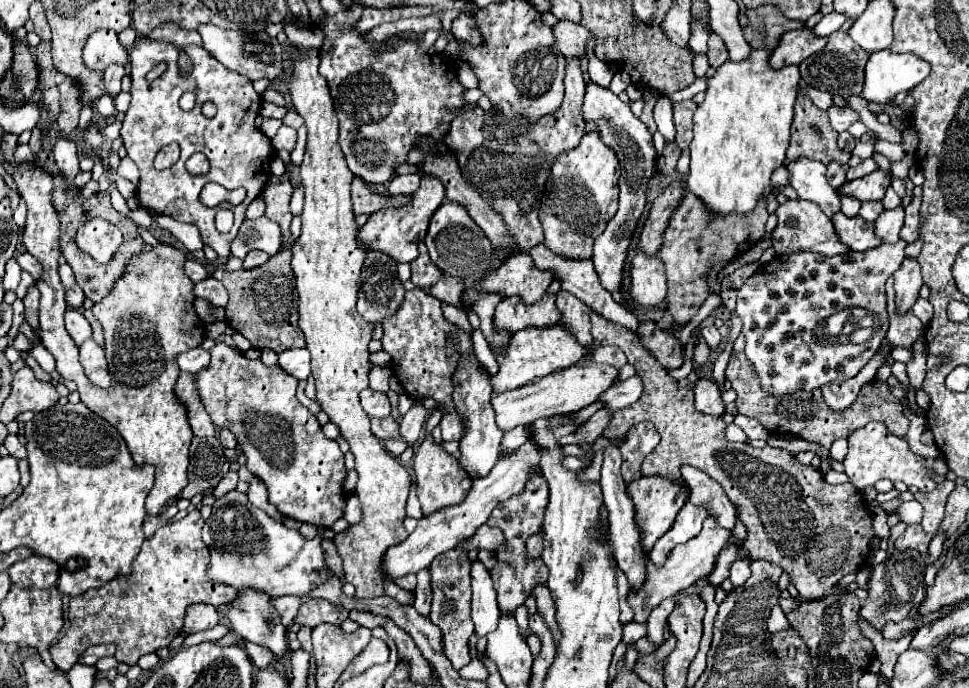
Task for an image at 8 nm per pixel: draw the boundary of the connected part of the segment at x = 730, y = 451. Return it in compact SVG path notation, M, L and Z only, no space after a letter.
M588 308L588 314L596 346L618 346L626 354L628 364L636 368L636 376L644 386L638 402L612 412L604 436L610 440L621 439L632 424L646 420L652 422L662 436L656 450L642 462L642 476L660 476L674 482L680 480L680 468L684 464L704 470L724 488L728 500L738 510L740 522L748 528L748 538L742 544L742 550L748 552L748 560L766 560L780 566L804 600L834 594L842 576L866 564L870 540L876 534L860 490L850 482L840 486L828 484L816 468L800 464L788 450L728 442L724 438L726 422L718 416L700 414L694 408L692 390L680 388L628 328L602 318L592 312L592 308Z

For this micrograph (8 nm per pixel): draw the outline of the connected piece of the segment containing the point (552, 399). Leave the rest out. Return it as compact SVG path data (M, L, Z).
M590 362L588 366L570 366L560 372L552 372L550 376L544 376L542 380L530 382L522 388L496 394L492 396L492 408L496 412L496 424L502 432L514 430L516 426L524 424L530 426L538 418L550 418L554 414L570 414L586 408L588 404L596 402L598 396L612 386L618 370L612 366L600 366L596 362Z

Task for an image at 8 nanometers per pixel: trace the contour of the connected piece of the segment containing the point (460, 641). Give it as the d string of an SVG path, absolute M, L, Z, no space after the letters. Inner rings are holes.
M480 526L476 534L460 544L458 548L448 550L446 554L438 554L432 564L430 564L430 588L432 592L431 613L429 615L432 623L436 624L442 631L444 652L452 662L455 670L460 670L470 662L468 654L468 638L474 634L474 624L470 620L470 602L472 597L471 589L471 561L468 560L468 550L472 548L486 548L486 550L496 550L504 546L504 534L500 528L494 526Z

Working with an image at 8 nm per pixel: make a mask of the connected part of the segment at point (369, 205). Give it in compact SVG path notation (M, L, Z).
M360 178L352 180L352 210L354 214L374 214L382 208L404 208L412 204L412 196L390 196L390 194L376 194L372 192Z

